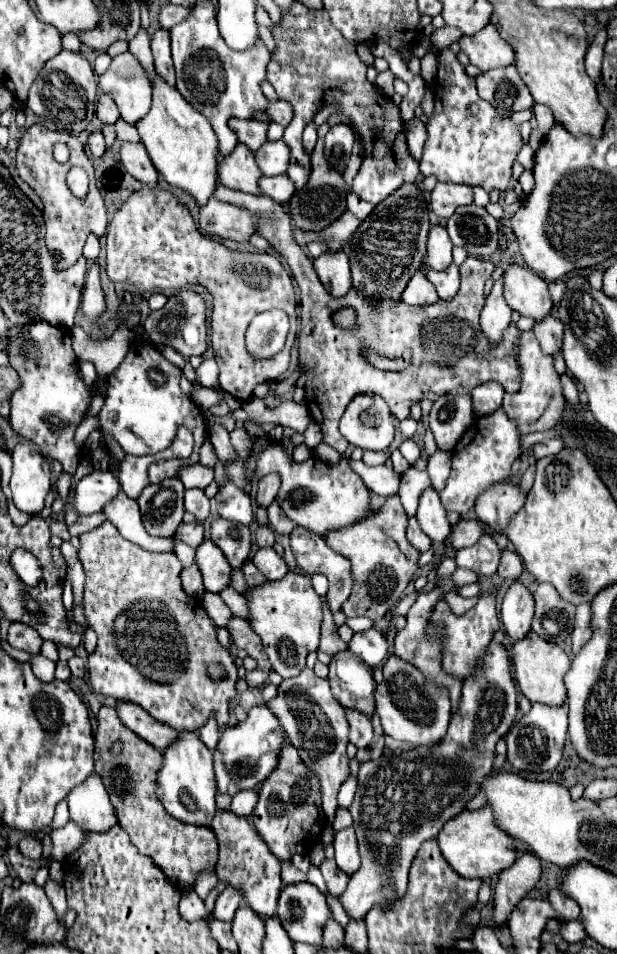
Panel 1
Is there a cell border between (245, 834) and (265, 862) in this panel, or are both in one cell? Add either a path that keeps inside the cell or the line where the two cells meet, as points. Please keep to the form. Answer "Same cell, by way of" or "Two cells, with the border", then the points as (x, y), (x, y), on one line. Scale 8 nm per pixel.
Same cell, by way of (258, 847)

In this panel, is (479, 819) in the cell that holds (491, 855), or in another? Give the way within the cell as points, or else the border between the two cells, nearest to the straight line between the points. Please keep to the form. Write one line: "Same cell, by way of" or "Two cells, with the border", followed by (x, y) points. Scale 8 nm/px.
Same cell, by way of (489, 853)

